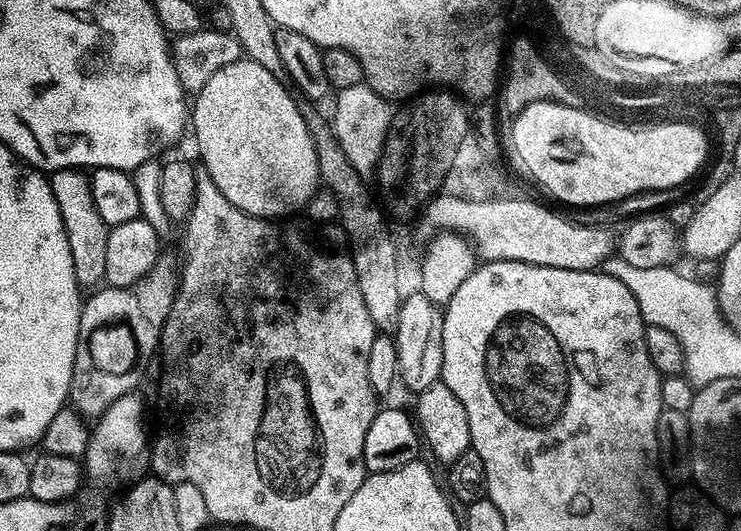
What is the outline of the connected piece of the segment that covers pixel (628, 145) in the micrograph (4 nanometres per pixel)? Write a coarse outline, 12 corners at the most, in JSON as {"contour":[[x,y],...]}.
{"contour":[[565,104],[511,121],[524,168],[564,204],[679,189],[696,122],[622,130]]}

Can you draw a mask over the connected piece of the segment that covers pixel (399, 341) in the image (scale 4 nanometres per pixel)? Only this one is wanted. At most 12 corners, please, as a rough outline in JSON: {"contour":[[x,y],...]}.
{"contour":[[400,301],[398,380],[412,394],[440,380],[441,305]]}

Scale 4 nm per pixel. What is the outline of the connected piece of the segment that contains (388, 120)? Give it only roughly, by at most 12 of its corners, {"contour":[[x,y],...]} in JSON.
{"contour":[[363,82],[330,113],[347,161],[373,175],[393,105]]}

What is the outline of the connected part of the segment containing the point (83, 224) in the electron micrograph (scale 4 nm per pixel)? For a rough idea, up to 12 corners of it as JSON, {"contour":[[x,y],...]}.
{"contour":[[51,173],[76,283],[106,274],[109,226],[94,207],[89,173]]}

